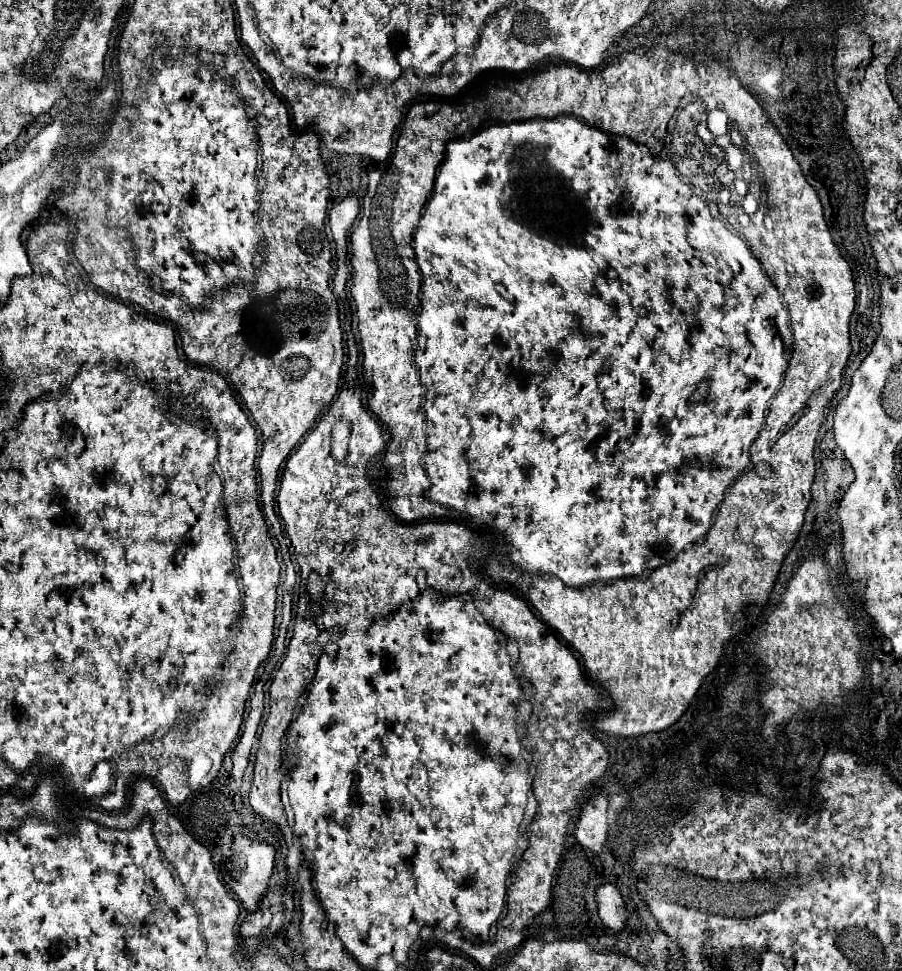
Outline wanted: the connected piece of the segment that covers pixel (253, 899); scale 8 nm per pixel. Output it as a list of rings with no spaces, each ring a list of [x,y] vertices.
[[[235,835],[231,845],[231,857],[227,857],[221,865],[221,877],[235,891],[235,895],[241,899],[247,911],[255,911],[259,907],[259,897],[267,893],[269,877],[273,873],[273,861],[275,861],[273,845],[259,839],[251,839],[247,835]]]

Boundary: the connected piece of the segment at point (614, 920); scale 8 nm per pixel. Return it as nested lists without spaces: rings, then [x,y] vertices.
[[[605,883],[595,889],[595,901],[597,901],[597,909],[599,909],[599,917],[603,925],[613,931],[623,929],[627,921],[627,909],[619,889],[611,883]]]

